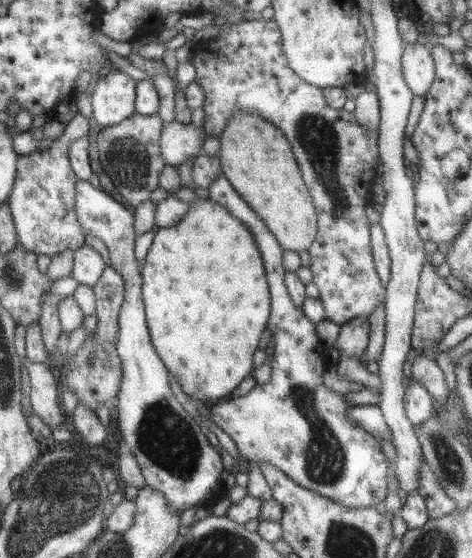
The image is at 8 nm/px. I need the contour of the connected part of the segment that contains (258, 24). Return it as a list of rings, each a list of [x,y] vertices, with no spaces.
[[[260,17],[209,28],[211,35],[194,44],[188,57],[195,70],[194,80],[204,92],[202,127],[205,137],[219,136],[236,111],[258,114],[284,133],[316,211],[317,231],[307,250],[310,255],[308,268],[312,273],[312,282],[319,290],[325,320],[341,327],[355,317],[369,319],[373,309],[384,305],[385,301],[385,289],[381,286],[371,255],[370,223],[364,212],[367,191],[371,191],[376,178],[377,129],[361,127],[353,111],[329,107],[321,88],[308,85],[295,75],[283,53],[281,34],[273,18],[266,20]]]

